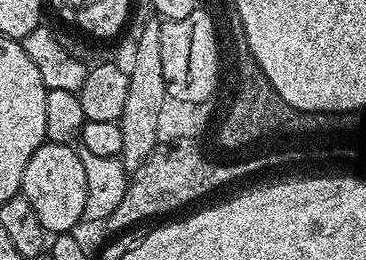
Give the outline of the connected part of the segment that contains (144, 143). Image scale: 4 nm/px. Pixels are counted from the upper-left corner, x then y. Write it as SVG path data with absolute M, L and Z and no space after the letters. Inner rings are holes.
M155 22L145 25L137 38L133 62L129 65L126 105L123 106L123 114L118 120L123 133L120 159L129 174L137 172L157 147L158 117L167 98L166 80L163 78L161 24Z

